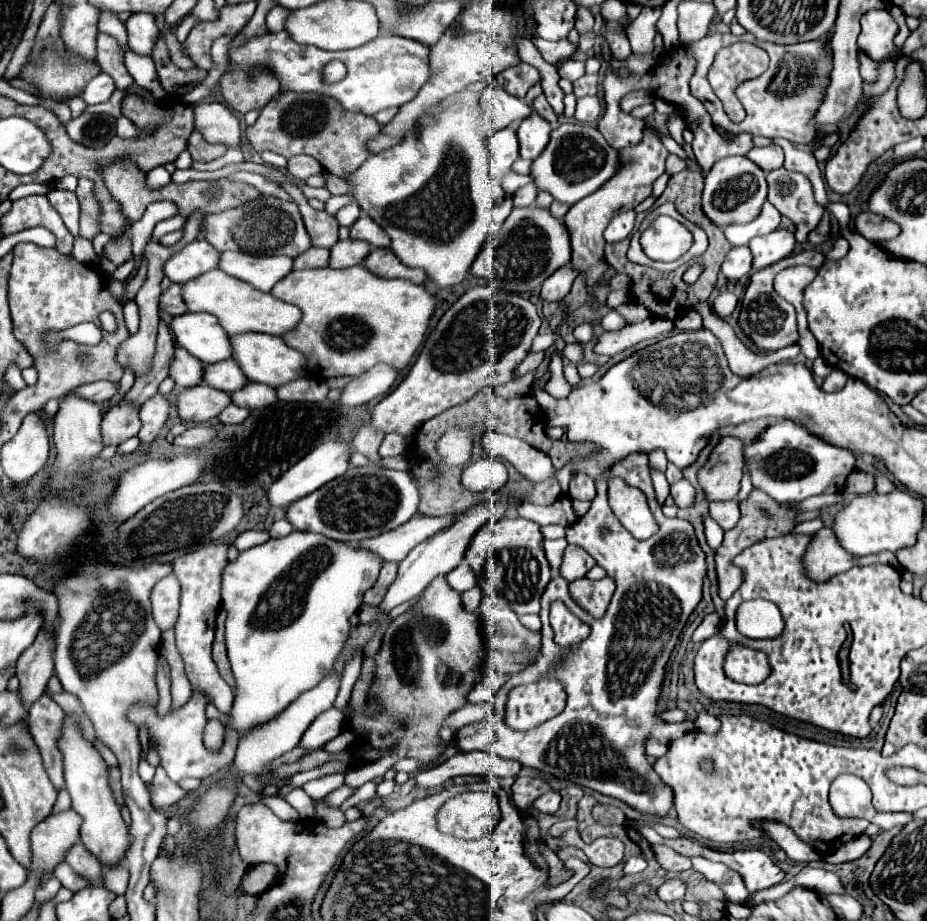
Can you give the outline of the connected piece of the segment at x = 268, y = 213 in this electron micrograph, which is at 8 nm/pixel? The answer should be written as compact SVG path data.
M261 196L245 206L223 210L221 214L209 214L203 220L205 240L219 252L237 250L251 256L289 256L295 258L311 246L309 234L303 226L299 206L293 200L279 200L275 196Z

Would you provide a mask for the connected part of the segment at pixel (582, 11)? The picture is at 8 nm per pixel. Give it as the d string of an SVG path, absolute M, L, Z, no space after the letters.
M579 8L577 10L577 20L575 20L575 30L579 34L587 34L593 30L593 14L589 8Z

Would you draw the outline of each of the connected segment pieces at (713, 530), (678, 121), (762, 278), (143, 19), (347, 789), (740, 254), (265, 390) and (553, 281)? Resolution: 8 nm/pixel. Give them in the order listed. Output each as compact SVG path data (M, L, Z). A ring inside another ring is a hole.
M709 516L705 518L705 538L707 538L707 544L717 550L721 546L724 538L724 530L721 530Z
M669 114L667 116L667 128L669 128L669 134L673 136L673 140L683 144L683 136L681 134L685 130L685 122L683 122L683 118L679 114Z
M803 250L799 254L791 254L789 258L783 258L781 262L775 262L773 266L765 268L765 270L757 270L753 272L751 276L751 282L747 286L747 292L745 292L745 298L741 302L741 312L739 312L739 318L737 318L737 324L741 326L743 334L755 342L755 346L761 350L761 352L773 352L773 350L779 350L779 348L785 348L789 344L795 344L799 334L797 334L797 322L795 322L795 310L793 306L789 306L787 300L779 298L779 294L775 292L773 288L773 278L777 272L781 272L783 268L787 266L797 266L797 264L807 264L807 266L821 266L823 264L823 254L819 250ZM779 304L783 308L781 312L781 318L779 318L779 312L775 314L775 310L779 310Z
M131 14L125 22L127 34L129 34L129 48L137 54L151 54L157 38L159 38L159 26L155 16L151 14Z
M341 786L341 788L337 788L337 790L333 790L329 796L327 796L327 802L331 804L331 806L341 806L349 796L353 796L353 792L355 792L355 788L351 788L351 786Z
M747 246L731 248L721 266L721 272L725 278L731 278L731 280L739 280L741 276L749 274L751 272L751 250Z
M247 382L243 388L239 388L231 394L231 400L233 400L233 404L237 404L241 408L255 410L255 408L265 408L265 406L275 404L277 394L275 394L275 388L271 388L271 386Z
M567 264L553 272L541 286L541 298L547 302L559 302L565 298L565 294L571 290L573 280L577 278L579 270L573 268L573 264Z

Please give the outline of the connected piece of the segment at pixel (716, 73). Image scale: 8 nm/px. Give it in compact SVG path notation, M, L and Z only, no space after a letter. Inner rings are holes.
M737 42L733 46L727 46L719 50L707 80L719 100L723 102L723 108L731 120L743 120L745 110L741 102L733 94L733 86L741 84L743 80L751 80L761 76L767 70L769 56L763 48L747 42Z

